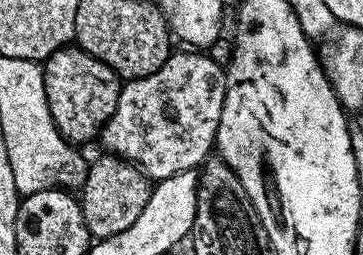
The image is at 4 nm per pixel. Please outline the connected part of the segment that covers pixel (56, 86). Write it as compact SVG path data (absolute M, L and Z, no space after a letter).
M68 45L57 53L53 53L42 64L42 68L45 97L49 101L49 113L53 113L53 121L59 132L63 134L64 139L72 145L83 145L79 143L89 142L94 135L96 138L109 121L109 117L113 117L113 113L117 109L121 90L119 74L113 69L109 69L109 65L97 61L97 57L82 51L78 45Z

